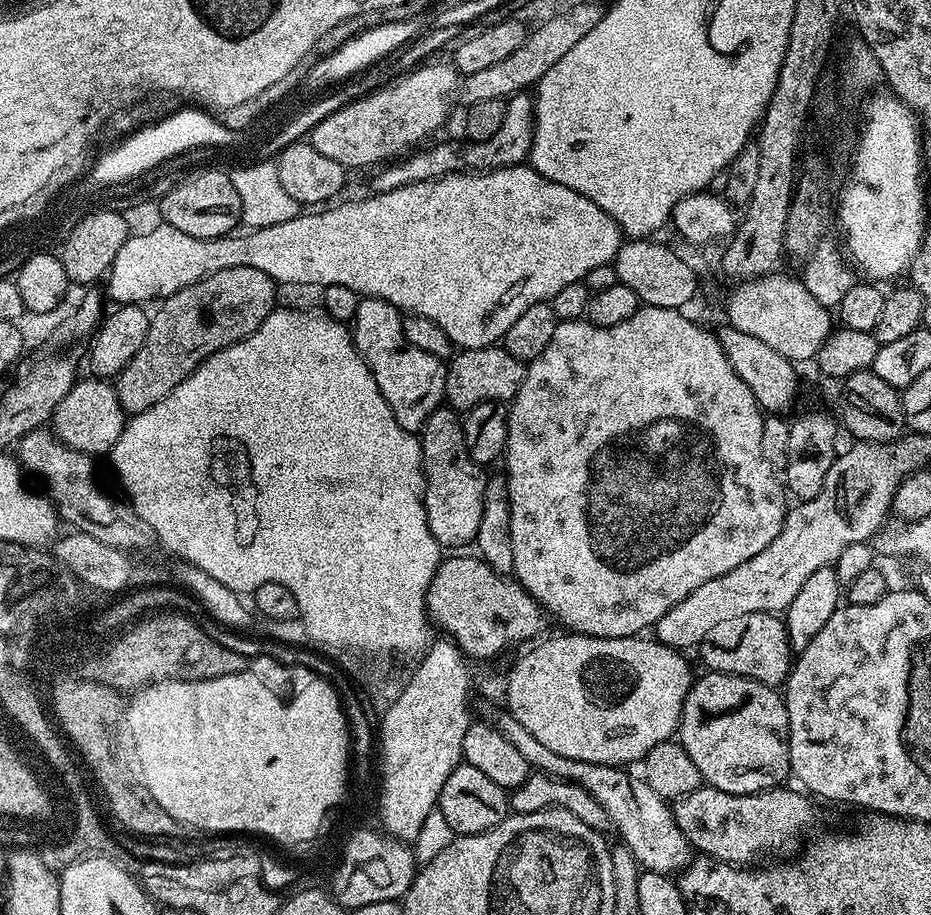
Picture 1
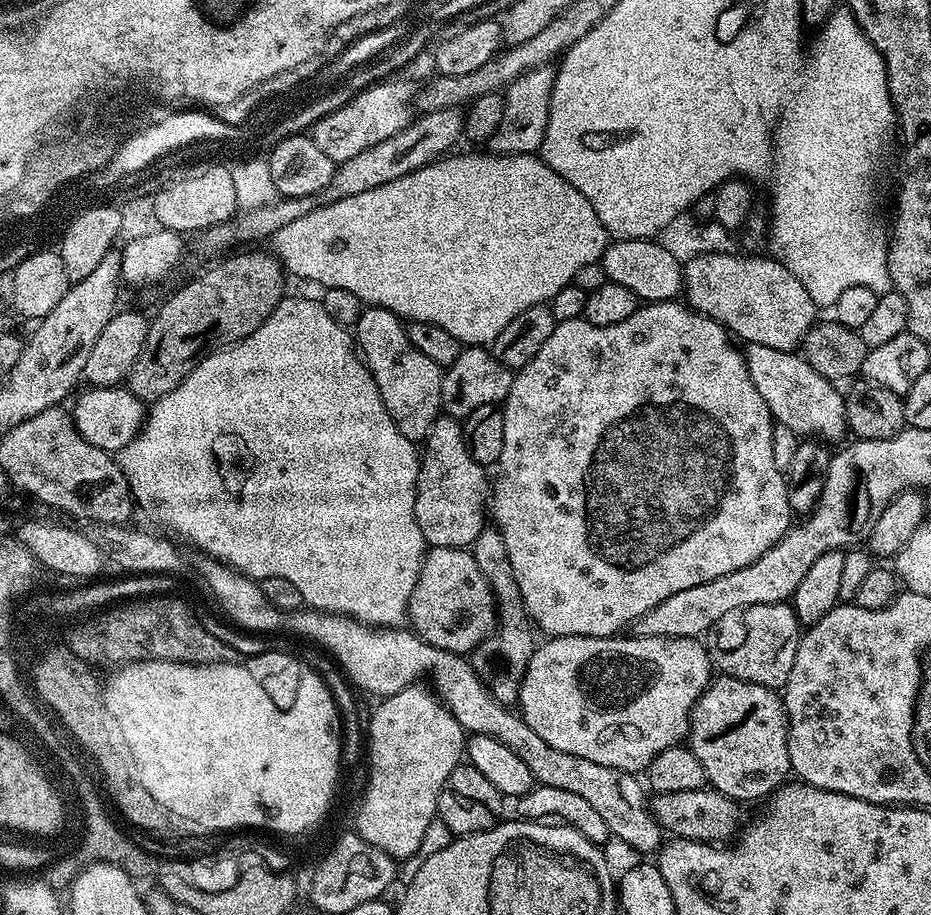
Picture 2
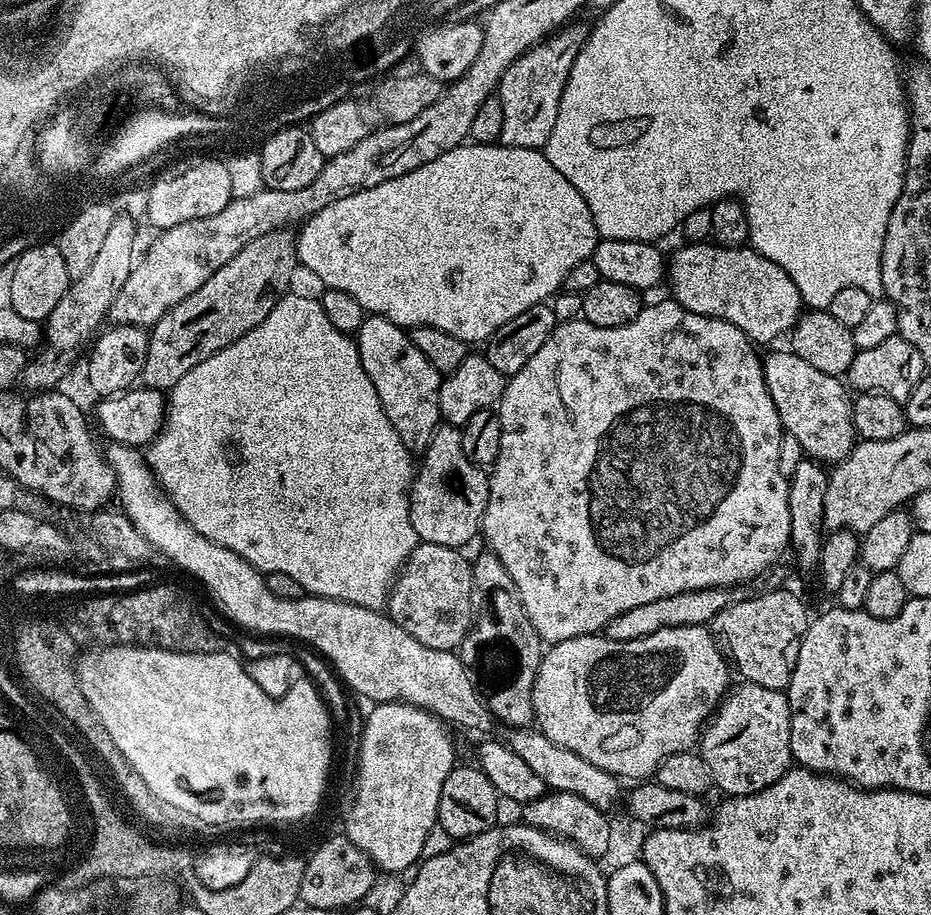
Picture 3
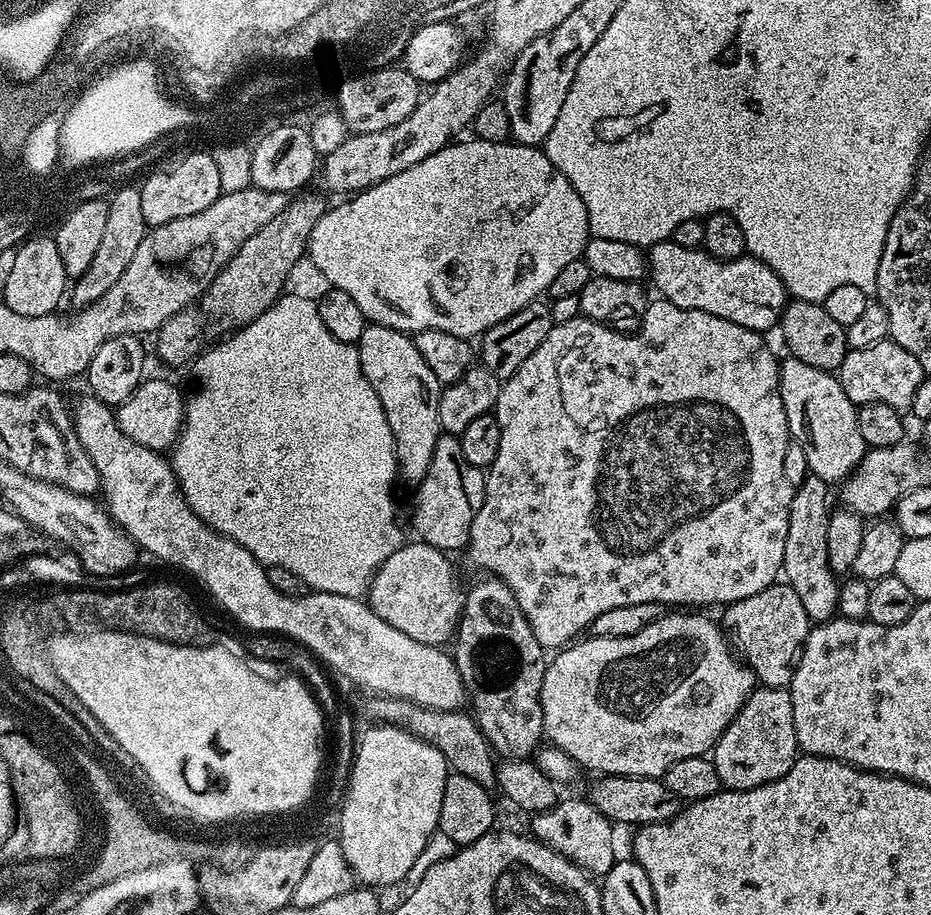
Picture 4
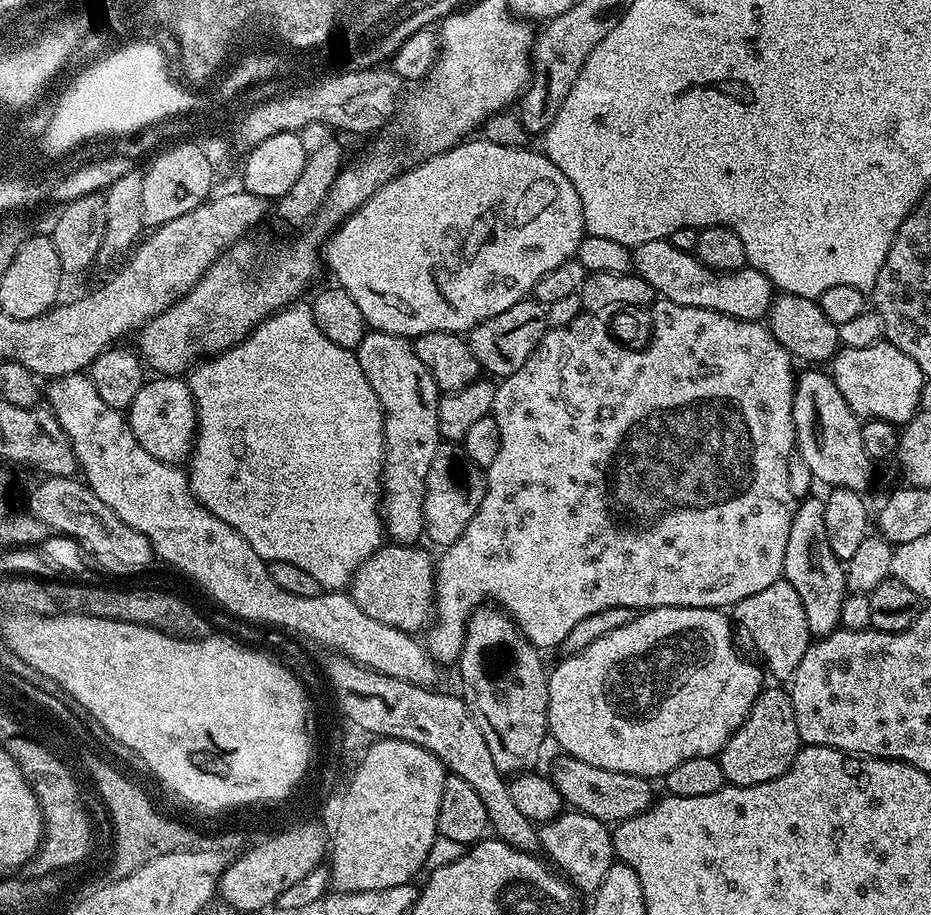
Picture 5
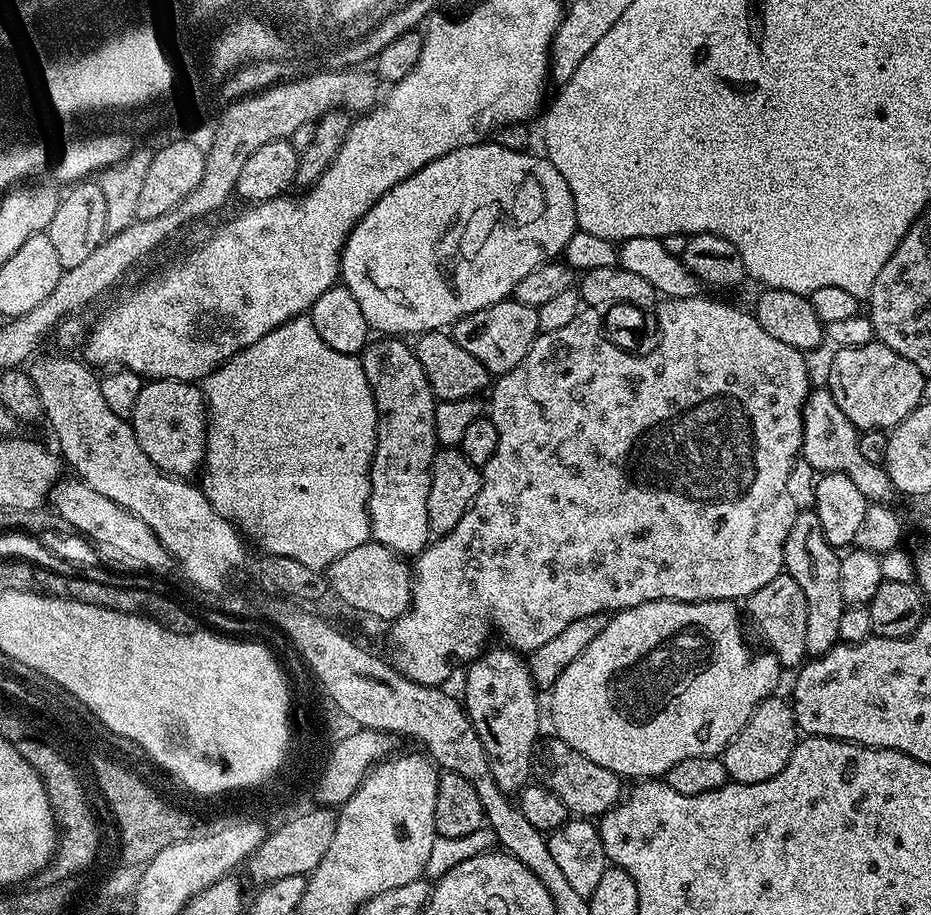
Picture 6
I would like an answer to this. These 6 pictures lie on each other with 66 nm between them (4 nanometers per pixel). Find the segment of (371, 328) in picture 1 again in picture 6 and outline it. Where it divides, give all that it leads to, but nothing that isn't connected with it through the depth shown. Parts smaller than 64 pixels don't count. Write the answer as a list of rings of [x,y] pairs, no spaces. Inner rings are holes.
[[[400,338],[373,339],[365,347],[359,361],[364,367],[366,382],[370,382],[370,390],[376,403],[376,449],[368,471],[368,521],[372,527],[371,539],[398,556],[415,558],[430,543],[426,502],[432,481],[432,460],[438,451],[434,430],[434,410],[438,401],[430,390],[430,382],[426,378],[426,370],[422,370],[422,362],[418,362],[415,351],[404,344],[407,343]]]

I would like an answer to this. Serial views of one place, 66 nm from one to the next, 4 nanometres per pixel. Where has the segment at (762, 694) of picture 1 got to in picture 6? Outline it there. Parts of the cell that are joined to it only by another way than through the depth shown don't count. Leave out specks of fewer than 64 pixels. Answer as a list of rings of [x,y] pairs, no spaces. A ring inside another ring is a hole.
[[[773,694],[762,701],[746,726],[742,726],[742,730],[724,749],[722,759],[729,781],[737,784],[766,782],[786,766],[798,739],[798,729],[791,703],[787,699],[779,700],[778,697],[779,695]]]

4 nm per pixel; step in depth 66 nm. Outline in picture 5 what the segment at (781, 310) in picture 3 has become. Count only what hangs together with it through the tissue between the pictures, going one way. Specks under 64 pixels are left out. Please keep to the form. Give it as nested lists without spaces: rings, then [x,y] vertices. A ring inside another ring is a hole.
[[[671,239],[642,242],[631,249],[631,271],[652,288],[657,297],[678,302],[678,306],[694,306],[721,312],[739,320],[763,321],[772,305],[772,283],[756,268],[747,266],[736,272],[713,272],[691,251],[683,252]]]

